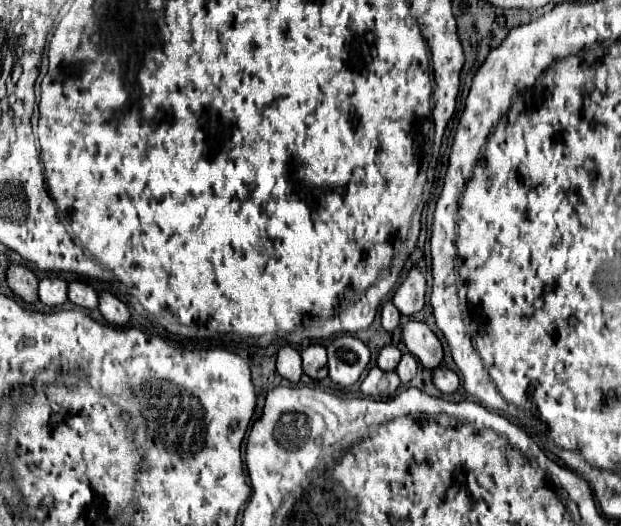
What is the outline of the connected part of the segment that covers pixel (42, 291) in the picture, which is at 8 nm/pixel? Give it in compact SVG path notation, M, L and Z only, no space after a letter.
M47 276L39 280L39 300L47 306L61 306L67 302L67 282L61 276Z

